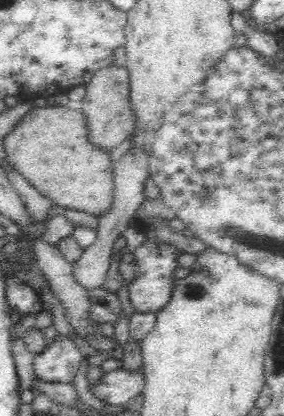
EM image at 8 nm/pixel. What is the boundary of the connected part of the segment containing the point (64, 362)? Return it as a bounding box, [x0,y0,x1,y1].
[33,333,84,382]

